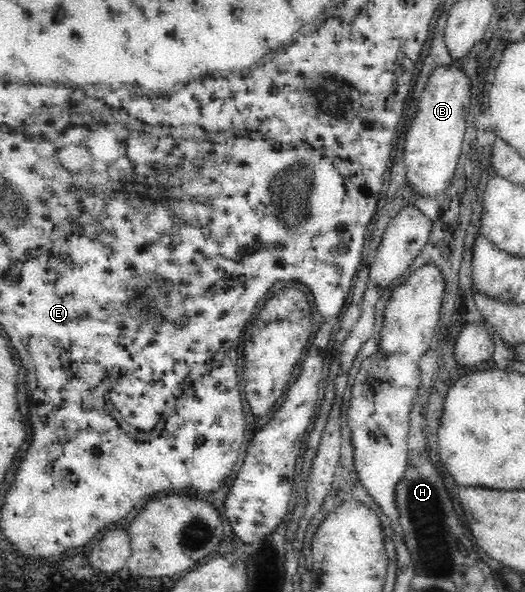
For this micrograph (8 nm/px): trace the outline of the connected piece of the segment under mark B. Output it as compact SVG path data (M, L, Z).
M452 63L437 67L429 77L413 125L405 135L406 182L412 191L424 199L445 195L457 175L458 159L466 132L466 117L470 108L469 78L460 66Z

